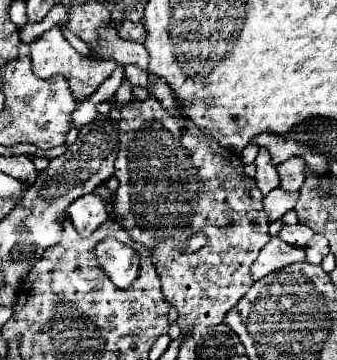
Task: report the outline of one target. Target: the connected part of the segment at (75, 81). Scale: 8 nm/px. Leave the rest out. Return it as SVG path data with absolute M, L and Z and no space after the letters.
M53 27L47 33L43 33L37 41L33 41L31 43L31 57L33 57L33 73L41 79L51 79L53 75L63 75L69 81L69 87L71 87L77 103L89 99L99 89L99 85L111 75L111 71L117 67L115 61L97 61L97 59L93 61L93 59L79 55L69 45L69 41L63 37L61 27Z

